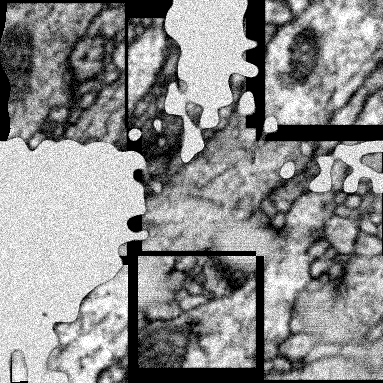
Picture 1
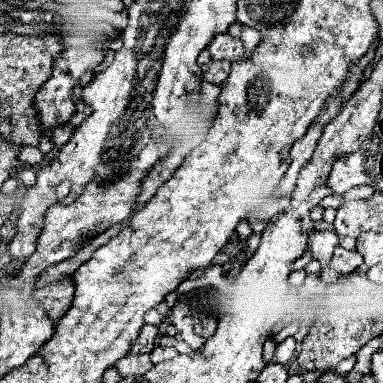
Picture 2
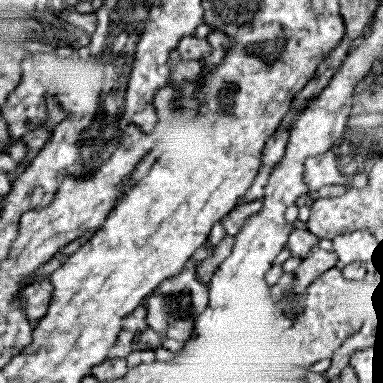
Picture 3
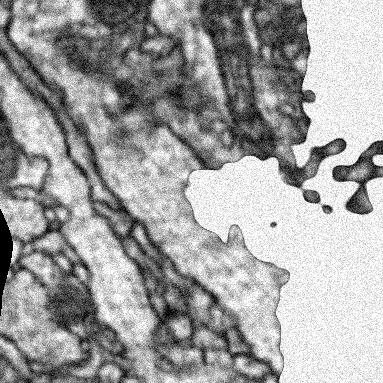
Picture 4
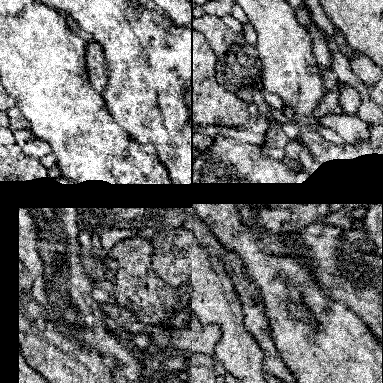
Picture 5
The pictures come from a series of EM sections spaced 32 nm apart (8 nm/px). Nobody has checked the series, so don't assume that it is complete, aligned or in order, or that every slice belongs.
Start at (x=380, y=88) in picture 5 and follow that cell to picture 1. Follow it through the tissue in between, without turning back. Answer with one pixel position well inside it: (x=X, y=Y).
(x=185, y=264)

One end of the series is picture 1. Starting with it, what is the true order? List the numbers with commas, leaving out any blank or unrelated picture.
1, 2, 3, 4, 5

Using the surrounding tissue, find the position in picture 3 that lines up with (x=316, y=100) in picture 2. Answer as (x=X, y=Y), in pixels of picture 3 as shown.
(x=286, y=99)

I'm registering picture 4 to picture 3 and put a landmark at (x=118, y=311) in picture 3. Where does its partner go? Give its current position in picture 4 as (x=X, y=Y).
(x=239, y=307)

